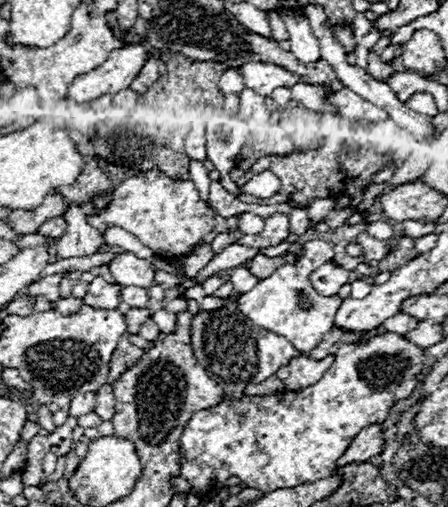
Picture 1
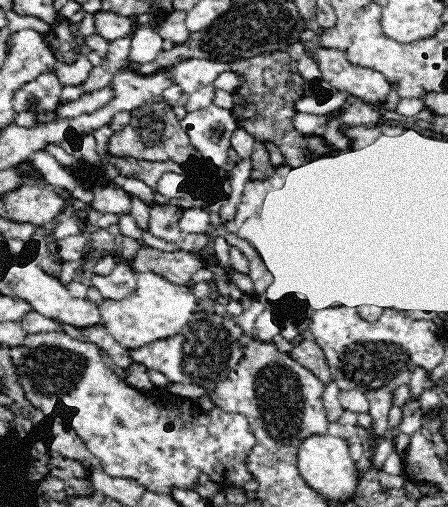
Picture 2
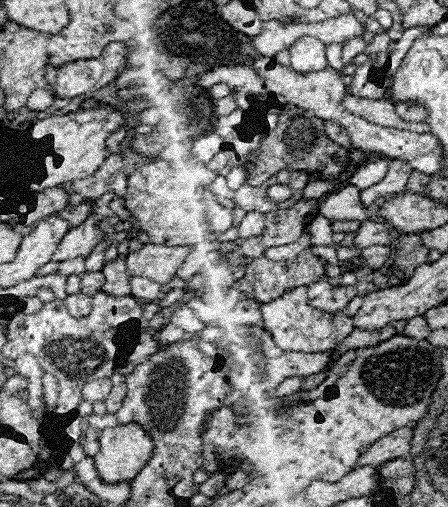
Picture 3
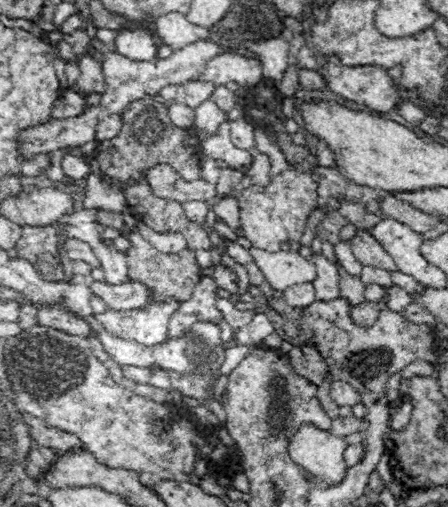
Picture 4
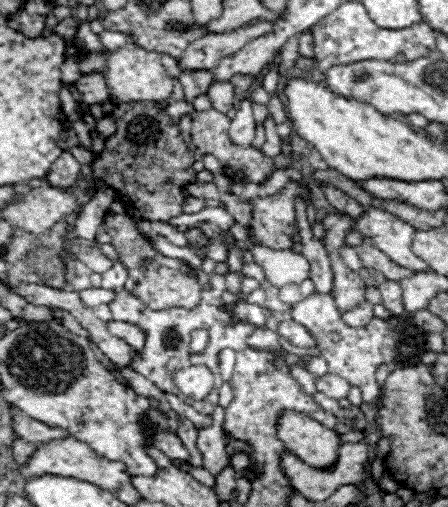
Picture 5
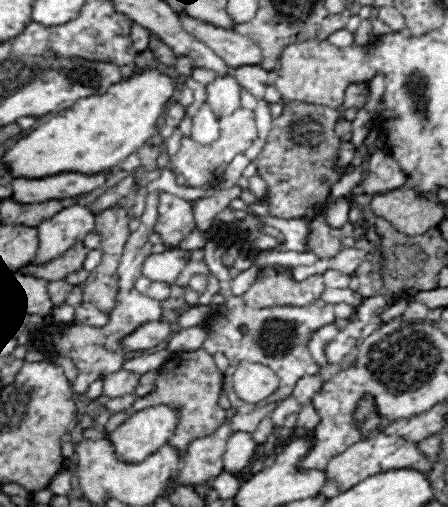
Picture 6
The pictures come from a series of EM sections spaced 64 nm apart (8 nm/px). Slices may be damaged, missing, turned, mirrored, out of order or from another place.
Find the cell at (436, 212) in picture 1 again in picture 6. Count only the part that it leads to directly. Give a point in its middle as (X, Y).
(404, 210)

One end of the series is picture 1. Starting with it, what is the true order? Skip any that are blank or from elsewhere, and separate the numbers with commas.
1, 2, 3, 4, 5, 6

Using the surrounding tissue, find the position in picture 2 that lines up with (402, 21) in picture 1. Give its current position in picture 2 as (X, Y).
(53, 20)

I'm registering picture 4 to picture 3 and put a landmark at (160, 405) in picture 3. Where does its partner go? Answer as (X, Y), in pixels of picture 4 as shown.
(285, 413)

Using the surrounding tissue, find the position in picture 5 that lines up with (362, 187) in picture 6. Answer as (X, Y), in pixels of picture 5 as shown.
(85, 187)

